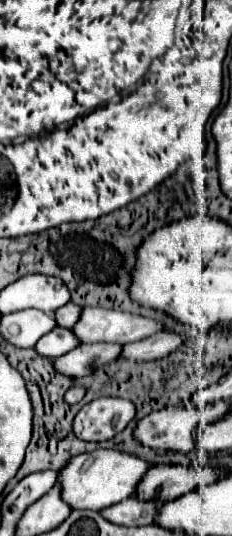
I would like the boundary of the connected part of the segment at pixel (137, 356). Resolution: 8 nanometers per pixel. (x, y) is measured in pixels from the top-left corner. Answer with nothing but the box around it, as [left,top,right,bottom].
[121,332,185,362]

